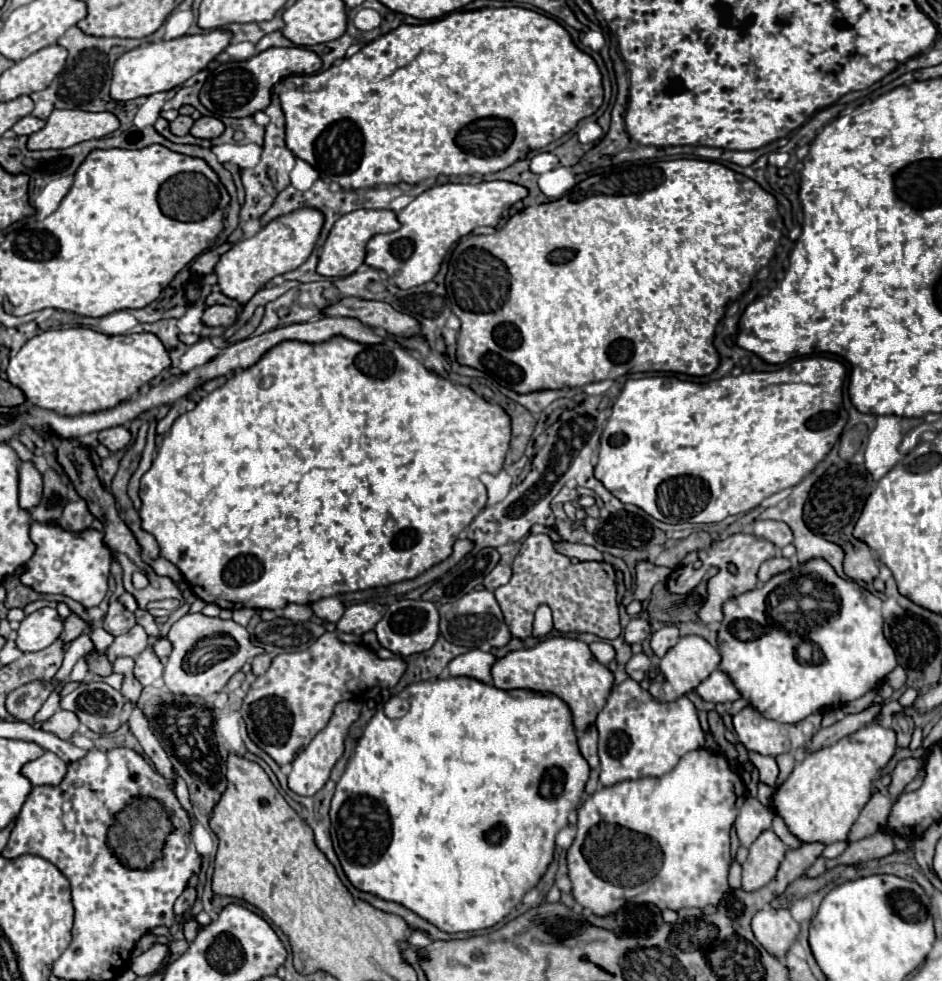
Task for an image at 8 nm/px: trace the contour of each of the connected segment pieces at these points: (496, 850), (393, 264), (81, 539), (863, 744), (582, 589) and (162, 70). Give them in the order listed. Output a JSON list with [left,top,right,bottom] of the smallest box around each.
[[331,676,589,934],[365,176,527,290],[21,524,113,606],[771,724,897,844],[493,534,621,640],[111,30,231,102]]

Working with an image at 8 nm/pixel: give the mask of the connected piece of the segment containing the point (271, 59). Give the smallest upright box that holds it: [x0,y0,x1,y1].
[201,48,321,118]

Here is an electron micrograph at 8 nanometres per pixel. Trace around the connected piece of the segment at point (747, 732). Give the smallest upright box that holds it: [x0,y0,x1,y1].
[733,706,821,756]

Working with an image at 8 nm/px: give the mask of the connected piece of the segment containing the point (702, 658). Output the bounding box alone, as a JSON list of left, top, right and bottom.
[649,636,721,702]

